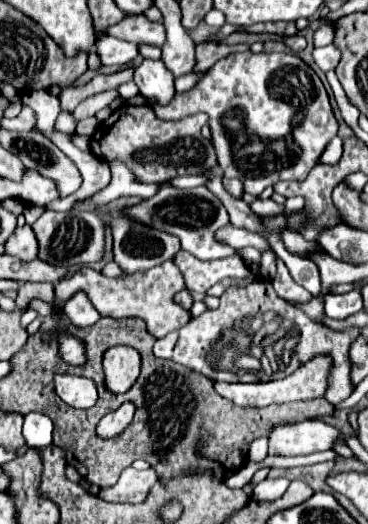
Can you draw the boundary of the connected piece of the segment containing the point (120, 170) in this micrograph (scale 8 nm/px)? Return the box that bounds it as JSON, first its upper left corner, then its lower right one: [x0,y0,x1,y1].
[74,162,156,212]

